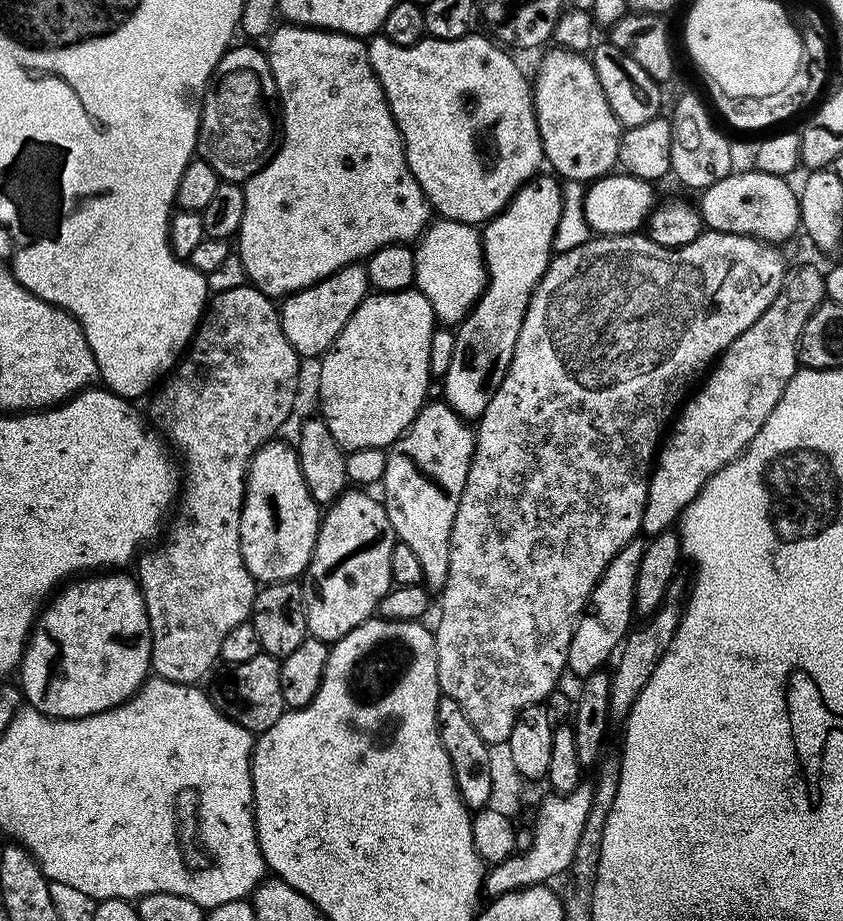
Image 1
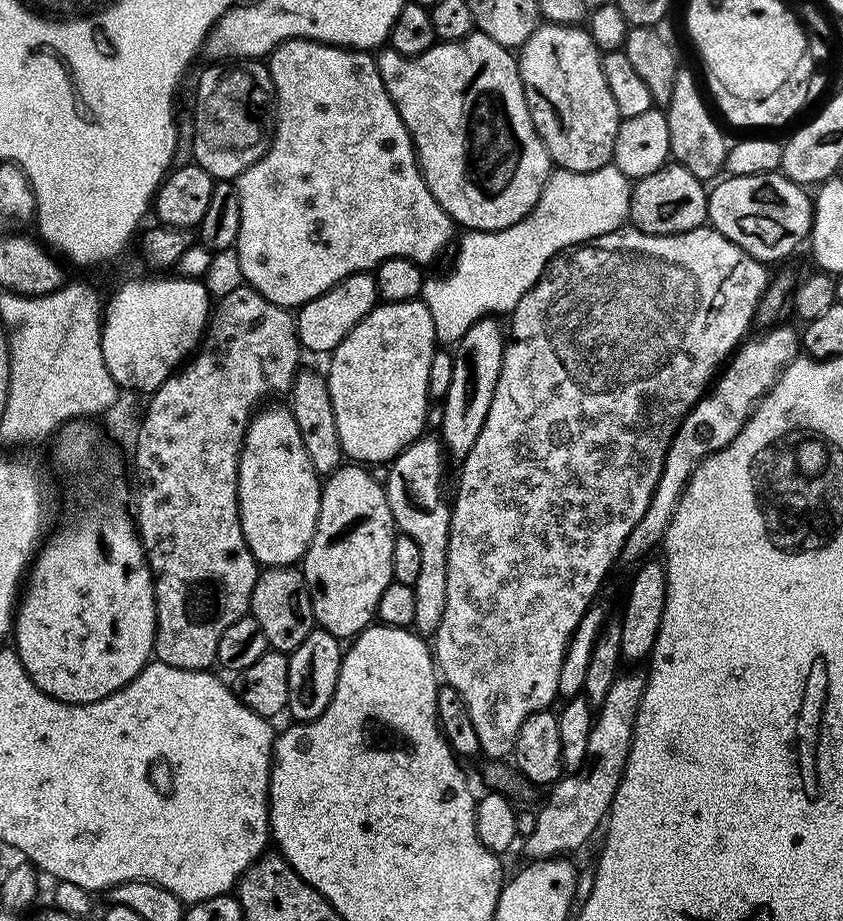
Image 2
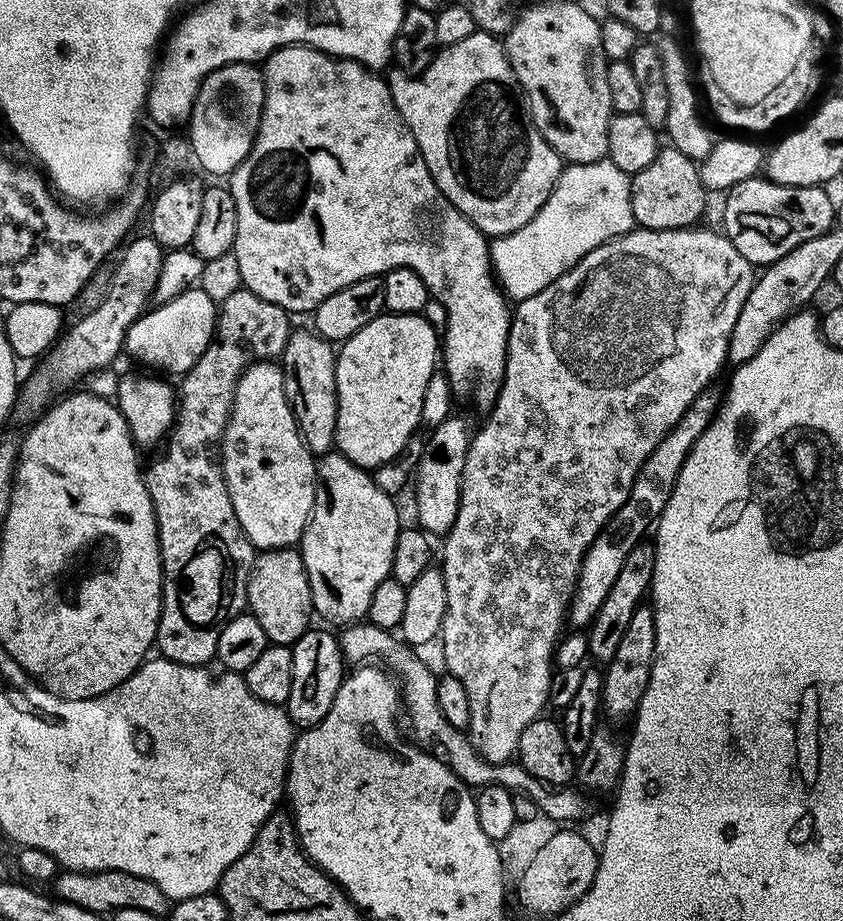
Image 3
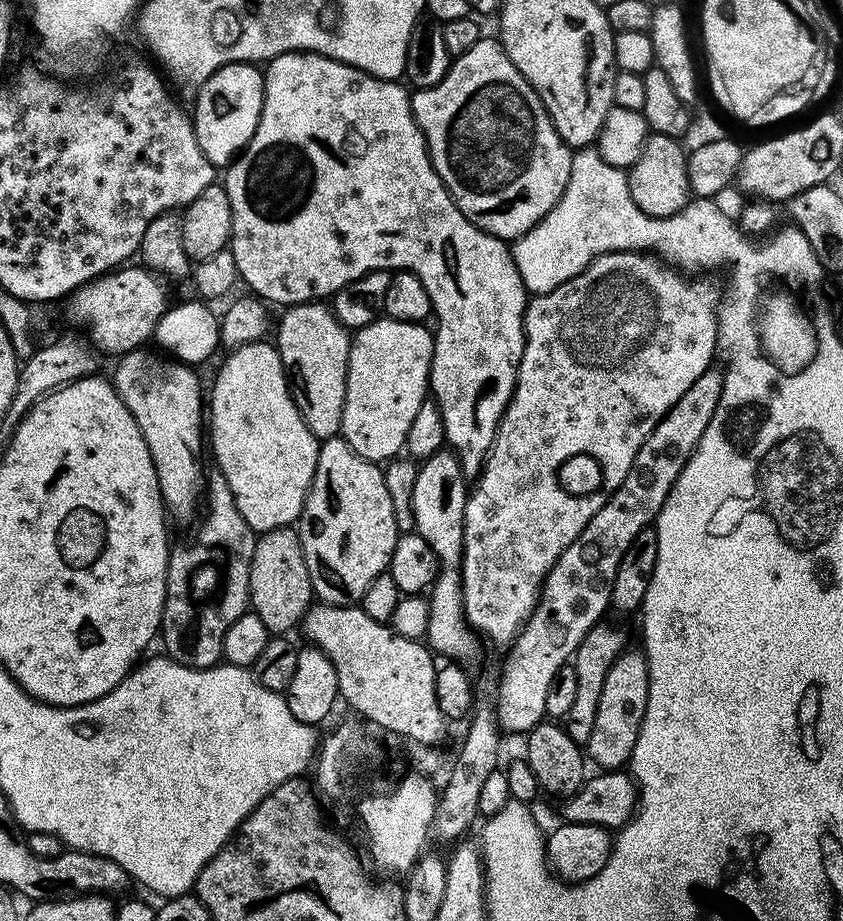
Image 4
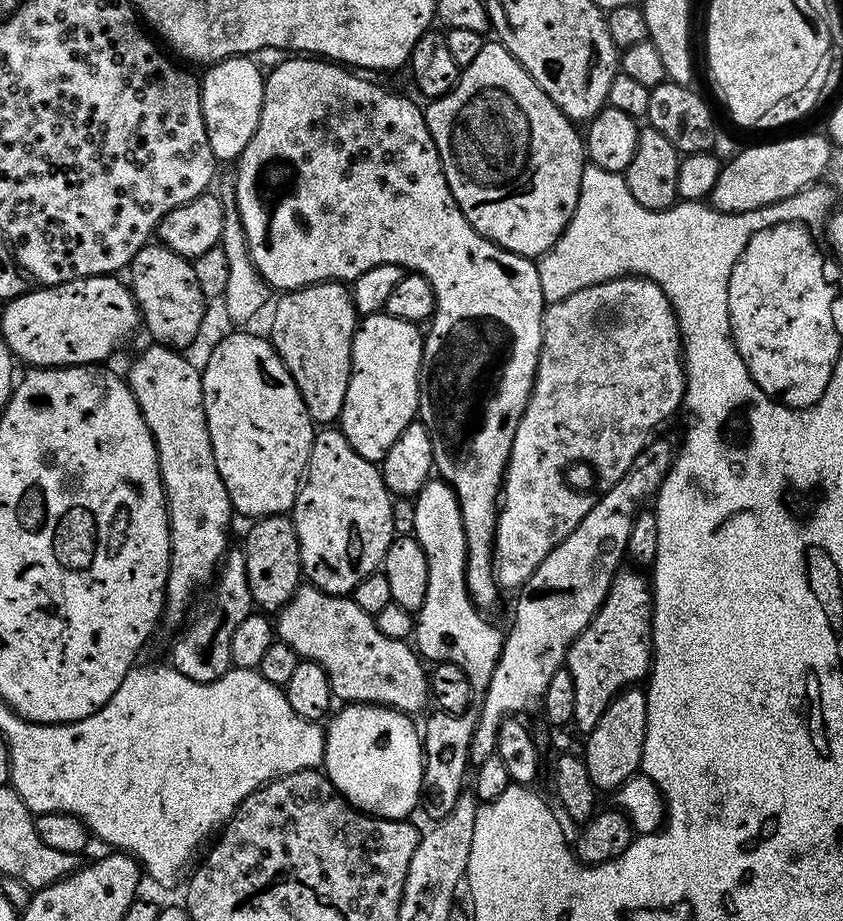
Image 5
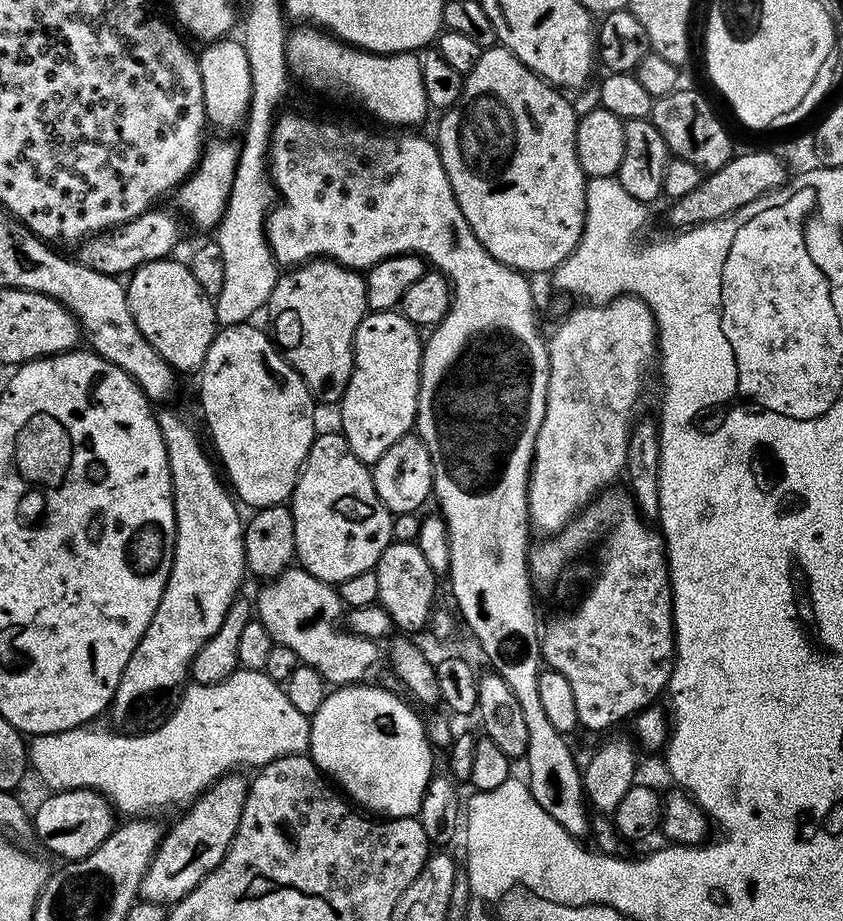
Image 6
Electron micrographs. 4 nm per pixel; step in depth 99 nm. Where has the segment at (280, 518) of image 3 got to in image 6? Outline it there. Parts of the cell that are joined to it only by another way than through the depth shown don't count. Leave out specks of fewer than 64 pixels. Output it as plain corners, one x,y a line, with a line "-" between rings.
247,322
221,327
214,342
210,342
210,350
206,350
206,362
198,373
200,408
204,411
204,420
212,435
211,447
214,452
216,447
218,460
220,455
223,475
235,499
241,505
249,504
252,510
291,501
300,468
318,435
317,405
306,382
284,359
273,337
265,329
264,333
262,329
255,328
254,324

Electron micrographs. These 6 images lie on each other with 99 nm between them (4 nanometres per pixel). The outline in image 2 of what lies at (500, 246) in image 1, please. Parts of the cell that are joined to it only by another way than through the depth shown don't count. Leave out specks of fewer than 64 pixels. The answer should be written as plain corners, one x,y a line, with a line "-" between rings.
496,318
476,320
466,330
461,340
455,341
452,352
454,378
450,378
450,390
442,401
444,413
438,429
439,439
446,449
447,455
462,462
466,454
478,442
478,434
482,434
482,426
486,422
486,414
490,414
490,402
494,402
494,390
498,386
498,378
502,370
502,358
506,343
506,332

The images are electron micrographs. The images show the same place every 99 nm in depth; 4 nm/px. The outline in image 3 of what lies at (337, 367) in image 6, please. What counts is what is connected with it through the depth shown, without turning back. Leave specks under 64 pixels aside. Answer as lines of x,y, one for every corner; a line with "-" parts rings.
308,330
308,332
296,332
293,331
288,337
286,346
282,353
282,367
284,369
284,389
286,390
286,398
288,399
288,405
292,407
292,413
296,419
296,424
300,427
300,433
304,435
304,441
306,446
317,457
327,456
329,452
336,448
336,423
338,422
338,394
336,393
336,358
338,352
335,347
329,341
324,340
318,335
315,330

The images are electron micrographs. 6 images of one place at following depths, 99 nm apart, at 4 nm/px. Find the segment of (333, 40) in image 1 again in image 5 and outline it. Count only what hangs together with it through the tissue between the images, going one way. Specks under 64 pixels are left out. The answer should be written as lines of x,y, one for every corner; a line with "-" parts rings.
288,58
292,60
284,60
271,73
267,73
264,81
264,101
262,102
262,114
258,118
258,130
254,130
254,138
250,138
250,142
242,150
240,159
235,161
236,178
234,185
236,189
236,208
240,214
242,230
245,231
246,242
248,243
248,252
253,260
254,266
261,279
268,284
269,289
276,290
280,288
281,293
293,292
296,288
305,288
311,284
322,284
325,280
334,280
337,282
351,282
357,280
362,273
371,268
377,268
380,264
397,264
399,268
408,272
417,272
418,275
424,276
430,282
432,292
436,296
436,311
431,319
430,334
424,337
424,357
420,363
420,407
418,409
418,420
426,426
426,430
430,434
430,442
432,443
432,463
434,472
439,479
447,482
454,490
454,494
458,498
458,506
462,514
462,526
466,534
466,550
468,551
468,561
466,562
466,582
468,583
468,593
472,596
472,603
477,609
492,608
496,604
496,599
502,595
502,589
496,583
496,570
494,567
494,549
496,546
496,513
498,511
498,501
502,496
504,487
504,473
508,470
508,459
510,458
510,450
514,442
514,430
518,430
518,422
522,418
522,414
528,405
528,399
532,397
532,384
536,381
536,367
540,361
540,351
542,350
542,322
544,321
544,309
546,301
542,294
542,282
538,282
538,270
536,264
529,257
519,256
510,250
498,247
494,242
490,242
482,234
478,234
478,230
474,230
474,226
470,226
470,222
462,214
462,210
458,206
458,202
454,198
454,194
450,194
450,186
446,182
446,174
442,170
442,162
440,155
436,149
434,138
430,134
430,130
424,124
424,108
416,105
408,96
399,96
396,92
391,92
388,88
383,88
380,84
375,84
372,79
364,74
357,74
355,71
349,70
347,67
341,66
339,63
333,62
327,58

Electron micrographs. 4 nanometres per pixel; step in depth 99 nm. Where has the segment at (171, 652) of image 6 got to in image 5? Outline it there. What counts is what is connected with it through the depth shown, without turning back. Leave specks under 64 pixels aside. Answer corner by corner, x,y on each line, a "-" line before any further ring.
155,342
149,345
145,352
137,354
136,361
129,366
128,372
126,371
126,379
128,389
134,394
142,410
142,418
146,418
146,426
151,430
156,443
156,453
160,463
160,481
164,484
164,498
168,502
168,528
172,532
170,534
172,557
168,567
168,585
164,587
162,620
165,625
168,623
180,626
185,623
193,607
192,599
195,598
196,591
215,577
218,565
223,561
230,547
228,527
232,524
234,509
226,486
222,482
222,474
218,474
218,462
214,462
214,446
210,442
210,430
206,422
206,410
202,398
201,372
190,366
183,351

